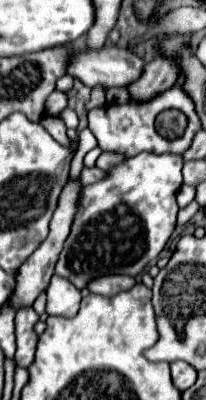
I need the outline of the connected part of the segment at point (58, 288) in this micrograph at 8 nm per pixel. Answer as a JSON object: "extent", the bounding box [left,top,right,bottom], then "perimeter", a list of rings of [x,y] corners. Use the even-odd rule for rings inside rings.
{"extent":[47,276,81,318],"perimeter":[[[53,276],[49,284],[49,300],[47,314],[49,316],[65,316],[71,318],[77,314],[81,302],[81,292],[69,284],[69,280],[61,280],[61,276]]]}

